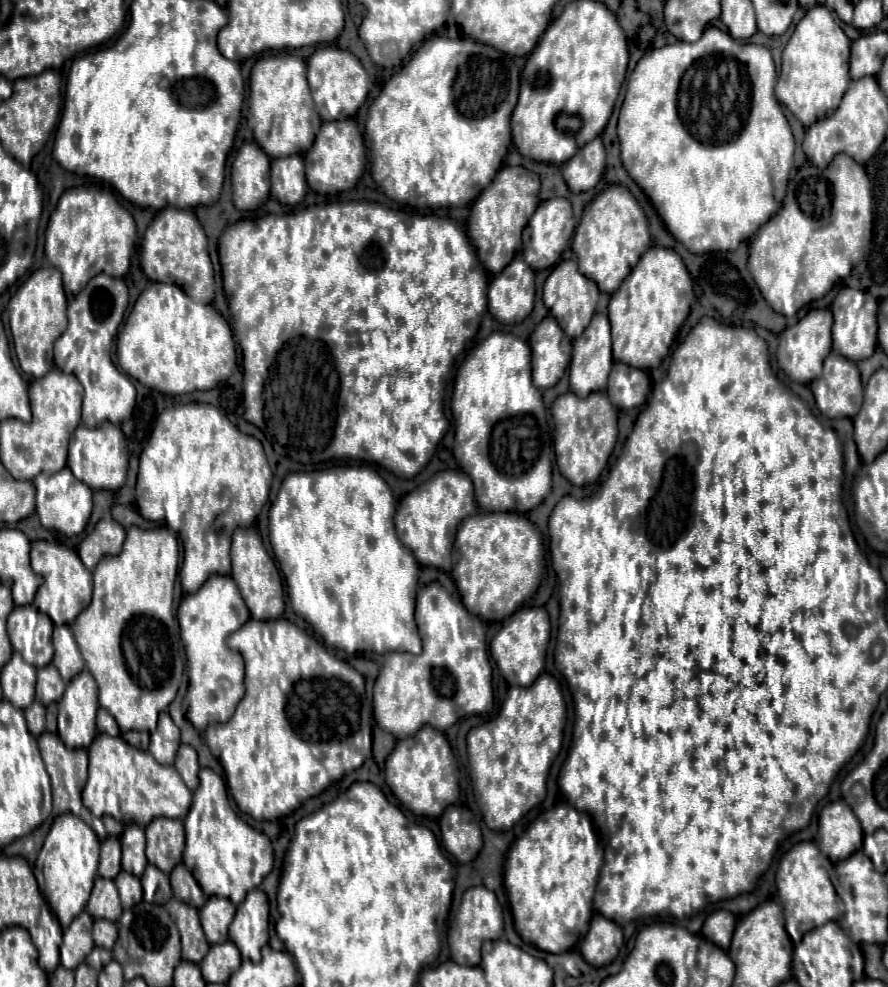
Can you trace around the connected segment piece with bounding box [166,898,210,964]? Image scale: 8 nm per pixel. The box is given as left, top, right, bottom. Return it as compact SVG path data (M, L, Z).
M172 898L166 904L166 908L172 914L172 920L176 922L176 926L180 930L182 960L198 964L204 958L204 954L208 952L208 948L210 948L208 940L204 938L200 920L198 920L198 910L194 906L188 906L186 902L176 900L176 898Z

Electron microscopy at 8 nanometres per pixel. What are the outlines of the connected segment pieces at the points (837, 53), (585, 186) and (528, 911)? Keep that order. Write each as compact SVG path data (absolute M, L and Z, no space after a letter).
M814 6L798 22L792 38L788 40L782 54L782 70L774 94L804 126L824 118L840 104L844 90L850 84L848 74L850 40L844 30L836 24L834 16L826 6Z
M594 138L586 146L582 146L576 156L572 156L562 166L562 176L570 188L570 192L578 194L590 190L598 184L606 164L606 154L600 138Z
M554 806L531 822L508 852L504 880L520 938L550 954L574 948L588 930L592 896L603 861L604 848L592 818L574 806Z

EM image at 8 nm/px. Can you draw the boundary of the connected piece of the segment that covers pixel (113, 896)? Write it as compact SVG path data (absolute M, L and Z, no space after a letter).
M96 878L94 890L92 890L92 896L88 900L86 910L94 918L106 918L106 920L112 920L112 922L118 920L118 916L122 914L122 904L120 904L118 890L116 890L112 880Z

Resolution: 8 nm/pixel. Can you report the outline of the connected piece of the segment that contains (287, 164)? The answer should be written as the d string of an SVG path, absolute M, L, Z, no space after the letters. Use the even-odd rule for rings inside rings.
M300 155L274 158L270 168L270 182L272 182L272 198L280 204L298 204L308 186L304 178L304 159Z

